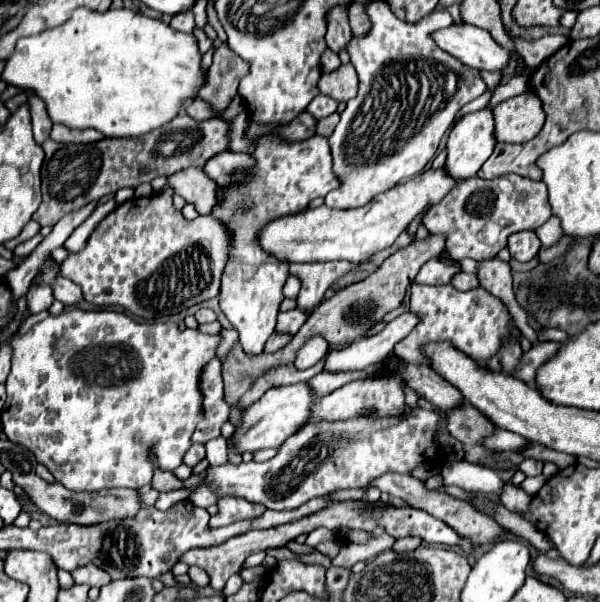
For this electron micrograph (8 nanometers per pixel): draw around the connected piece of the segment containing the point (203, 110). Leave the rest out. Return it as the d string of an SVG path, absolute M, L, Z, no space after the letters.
M199 97L185 105L185 113L189 117L193 117L195 121L203 121L203 119L211 119L213 117L213 113L209 113L209 105L205 105L205 101L201 101Z

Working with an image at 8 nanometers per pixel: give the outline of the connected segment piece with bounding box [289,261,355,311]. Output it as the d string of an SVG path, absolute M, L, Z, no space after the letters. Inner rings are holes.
M329 261L329 263L289 263L289 273L301 281L301 291L297 303L301 309L313 311L323 299L325 291L345 273L349 273L355 263L349 261Z

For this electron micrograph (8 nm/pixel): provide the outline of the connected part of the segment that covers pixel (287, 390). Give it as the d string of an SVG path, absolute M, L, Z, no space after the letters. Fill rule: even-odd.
M307 383L269 389L259 401L255 401L251 407L247 407L241 413L241 423L235 427L235 433L229 439L233 443L233 449L241 455L245 451L255 453L265 447L279 449L283 445L283 441L305 423L305 419L309 417L309 405L313 401L315 401L315 397L313 397L313 393L309 393Z

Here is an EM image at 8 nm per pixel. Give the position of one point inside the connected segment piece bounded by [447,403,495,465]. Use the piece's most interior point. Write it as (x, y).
(464, 423)

